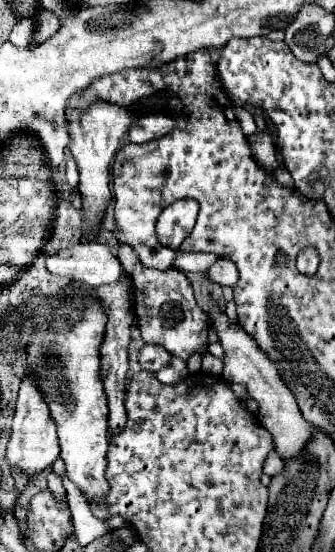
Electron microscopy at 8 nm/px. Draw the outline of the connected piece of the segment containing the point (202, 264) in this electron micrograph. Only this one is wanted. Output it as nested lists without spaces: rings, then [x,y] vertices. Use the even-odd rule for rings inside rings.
[[[177,252],[177,258],[173,260],[173,270],[181,272],[205,272],[213,262],[217,260],[215,254],[181,254]]]

